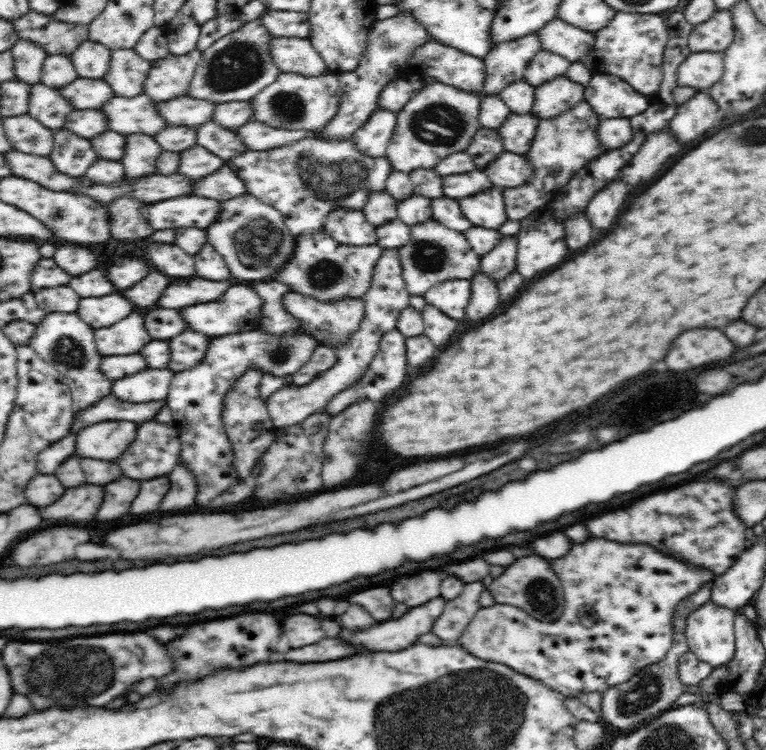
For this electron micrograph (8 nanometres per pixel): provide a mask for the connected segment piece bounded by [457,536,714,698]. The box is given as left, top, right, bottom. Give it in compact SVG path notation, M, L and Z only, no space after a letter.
M594 536L590 537L584 543L575 543L574 541L570 543L572 543L572 546L568 548L566 556L548 560L550 561L550 565L552 565L554 575L556 575L560 583L562 583L562 591L564 591L565 609L558 620L542 622L542 620L536 620L536 618L530 616L530 614L522 610L522 608L512 606L512 604L500 604L497 602L494 606L490 606L490 608L481 607L478 609L476 614L474 614L474 618L469 622L468 626L466 626L466 630L462 632L462 636L460 636L457 641L457 646L462 647L470 655L480 658L480 660L509 666L509 668L512 668L514 671L526 677L538 680L542 685L558 691L566 698L576 696L578 692L604 693L614 686L631 680L640 670L656 666L656 664L660 663L664 658L667 658L668 652L671 650L673 644L672 618L675 611L674 609L683 598L693 595L705 582L714 580L713 572L709 572L709 570L700 568L699 566L687 564L687 562L678 560L675 556L671 556L671 554L656 550L649 544L620 544L619 542L612 542L611 540Z

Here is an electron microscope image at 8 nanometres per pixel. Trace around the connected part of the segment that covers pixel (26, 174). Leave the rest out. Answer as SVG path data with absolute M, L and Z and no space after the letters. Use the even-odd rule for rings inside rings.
M14 150L5 152L3 155L14 176L34 180L44 188L68 192L80 182L80 178L70 178L66 174L56 172L56 168L48 158L38 158L38 156L30 156Z

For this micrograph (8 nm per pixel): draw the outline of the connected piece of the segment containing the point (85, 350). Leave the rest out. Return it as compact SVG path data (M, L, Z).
M52 312L45 313L44 320L36 325L35 333L30 337L29 347L46 362L60 367L60 374L66 380L71 390L73 407L76 414L81 413L88 406L98 402L110 394L112 381L104 378L101 373L102 356L96 350L94 344L94 328L90 328L86 322L82 322L76 312Z

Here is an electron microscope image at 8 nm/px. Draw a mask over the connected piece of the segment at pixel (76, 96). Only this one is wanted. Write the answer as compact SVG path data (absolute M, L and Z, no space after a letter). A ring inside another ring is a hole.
M78 77L70 84L63 86L60 94L74 109L99 109L115 92L110 85L102 79L89 79Z

